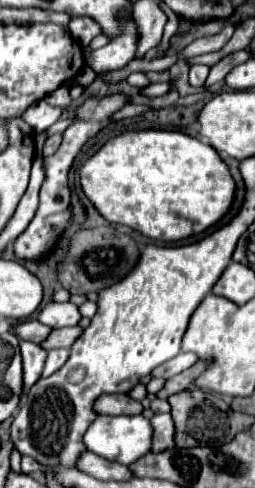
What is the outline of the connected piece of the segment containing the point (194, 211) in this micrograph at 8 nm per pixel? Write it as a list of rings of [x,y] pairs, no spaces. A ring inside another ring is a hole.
[[[128,131],[110,139],[94,157],[90,157],[80,171],[80,183],[86,197],[110,223],[122,223],[146,237],[158,241],[180,241],[192,235],[200,235],[216,225],[234,205],[236,181],[218,155],[218,151],[196,137],[178,131]]]

